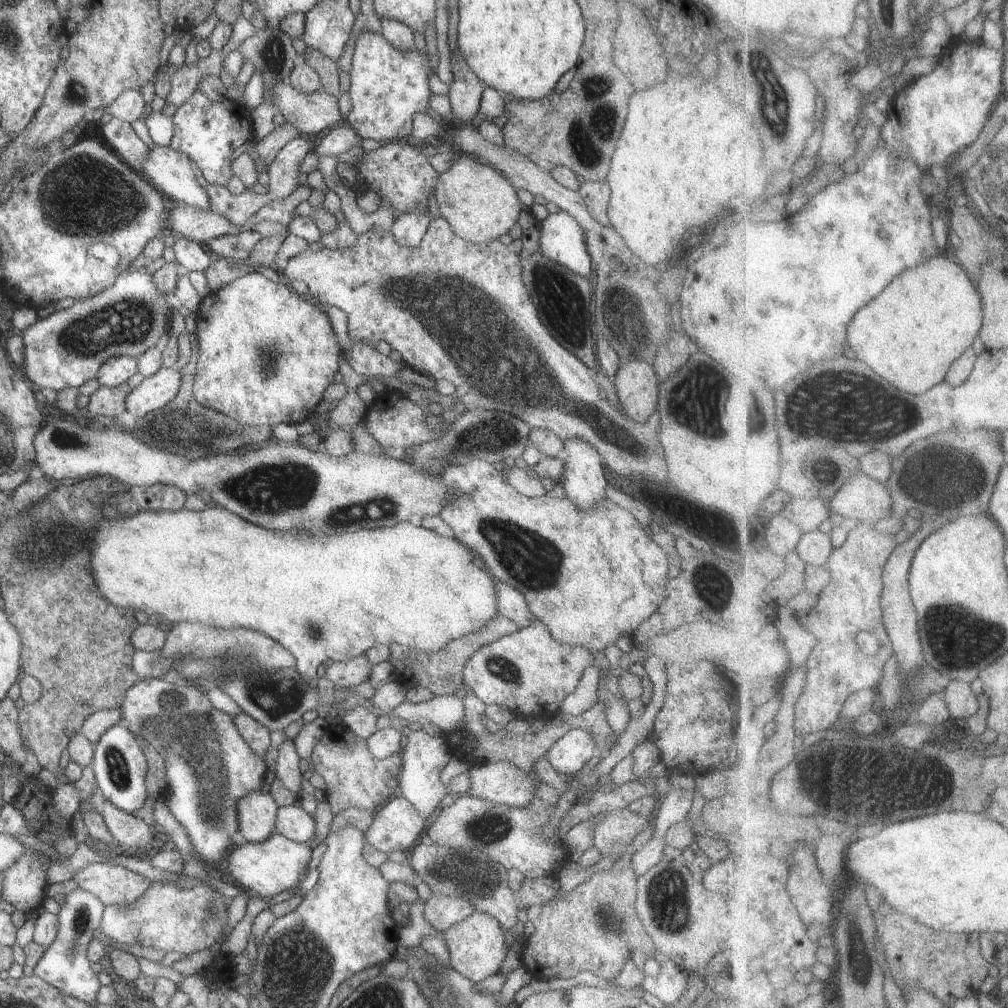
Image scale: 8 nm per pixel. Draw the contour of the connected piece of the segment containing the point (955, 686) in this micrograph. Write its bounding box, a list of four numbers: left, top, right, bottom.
[945,681,981,718]

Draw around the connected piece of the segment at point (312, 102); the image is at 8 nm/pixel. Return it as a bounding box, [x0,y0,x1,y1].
[260,81,342,134]

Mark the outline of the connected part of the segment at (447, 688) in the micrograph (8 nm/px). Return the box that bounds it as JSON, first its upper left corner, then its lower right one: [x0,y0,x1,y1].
[389,615,519,697]

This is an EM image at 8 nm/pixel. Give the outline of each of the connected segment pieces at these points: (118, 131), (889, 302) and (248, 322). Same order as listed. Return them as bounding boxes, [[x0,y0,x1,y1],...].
[[101,117,150,178],[850,254,984,394],[193,271,344,431]]

